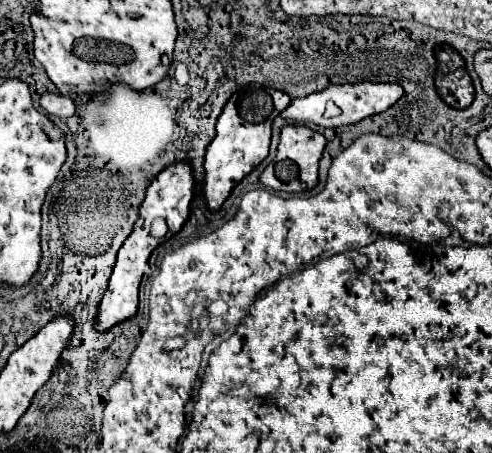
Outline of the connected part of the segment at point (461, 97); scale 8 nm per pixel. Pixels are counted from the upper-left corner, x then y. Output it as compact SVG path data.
M450 45L436 51L436 91L454 109L466 109L474 101L474 85L464 67L464 59Z

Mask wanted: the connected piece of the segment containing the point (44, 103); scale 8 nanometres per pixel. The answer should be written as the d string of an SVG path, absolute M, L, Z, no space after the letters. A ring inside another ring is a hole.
M44 93L40 97L40 107L54 117L62 117L68 119L74 115L74 101L66 95L58 95L58 93Z

